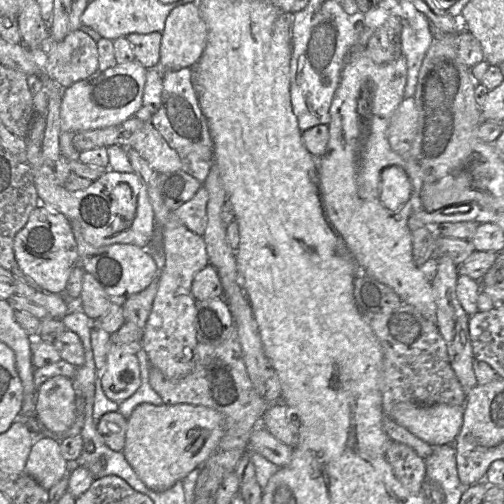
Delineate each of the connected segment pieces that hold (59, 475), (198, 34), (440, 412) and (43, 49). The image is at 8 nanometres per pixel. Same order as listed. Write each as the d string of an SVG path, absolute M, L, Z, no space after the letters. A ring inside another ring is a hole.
M36 437L24 472L47 491L69 474L59 441L48 437Z
M198 3L173 9L162 31L159 65L162 70L192 68L207 42L207 26Z
M395 404L390 416L398 425L431 446L454 444L463 423L464 406Z
M81 29L70 31L61 41L49 36L37 47L28 49L43 78L49 78L63 88L68 88L99 70L97 42Z

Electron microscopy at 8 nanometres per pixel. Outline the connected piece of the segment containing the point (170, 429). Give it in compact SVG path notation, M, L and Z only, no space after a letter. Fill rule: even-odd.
M142 403L127 419L122 452L143 483L151 490L162 492L203 466L216 449L222 433L223 418L215 409L184 403Z

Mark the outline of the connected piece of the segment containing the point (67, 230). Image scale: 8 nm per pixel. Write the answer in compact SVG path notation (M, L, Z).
M39 205L14 238L14 254L21 270L42 291L63 294L73 268L79 264L78 245L70 221L60 212Z

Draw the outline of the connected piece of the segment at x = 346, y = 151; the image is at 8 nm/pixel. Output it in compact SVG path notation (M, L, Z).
M354 47L348 54L341 72L339 85L335 91L328 123L329 141L320 158L318 171L319 187L326 216L340 238L345 242L358 269L390 287L402 303L415 307L421 315L436 325L436 303L431 282L414 263L412 235L408 219L412 215L411 198L398 210L388 210L380 200L380 175L385 167L396 165L406 170L406 163L396 153L387 139L387 129L395 110L404 99L407 78L405 58L386 64L377 64L365 54L365 47Z

